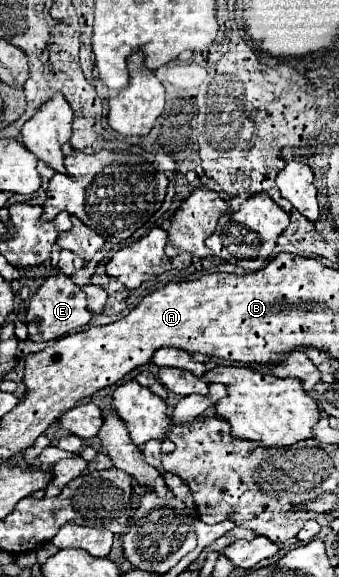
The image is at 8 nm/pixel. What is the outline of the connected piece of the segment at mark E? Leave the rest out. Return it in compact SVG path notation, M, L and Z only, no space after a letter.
M54 275L44 279L38 293L30 299L30 309L26 313L26 325L28 325L28 339L30 341L54 341L64 335L74 333L76 329L88 325L92 313L86 307L86 295L84 291L72 283L66 275Z

